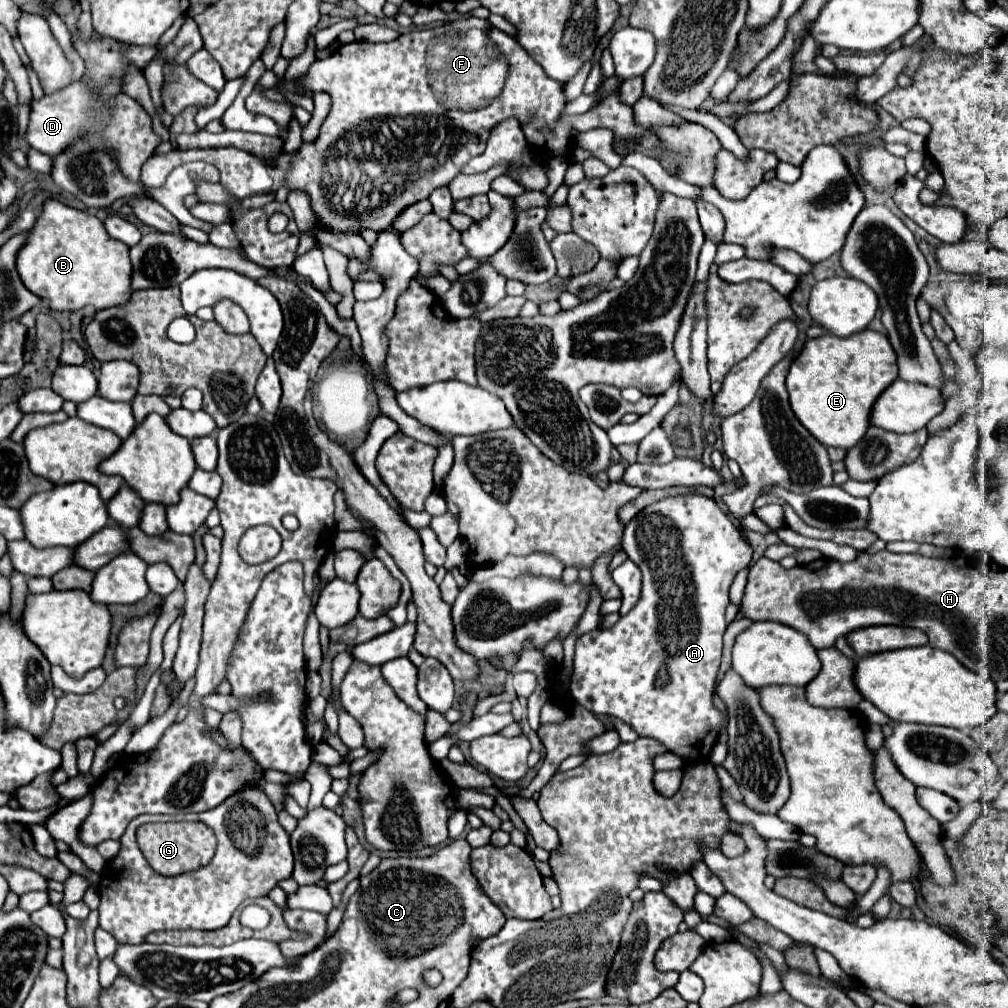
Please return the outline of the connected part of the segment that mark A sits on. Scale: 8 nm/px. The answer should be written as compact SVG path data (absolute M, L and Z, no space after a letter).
M684 494L684 496L670 496L666 500L658 500L654 504L650 504L648 508L644 508L642 512L638 512L638 516L634 516L634 520L630 520L624 526L624 536L622 536L622 550L628 554L628 558L642 570L642 592L640 592L640 600L636 602L636 606L622 616L612 628L604 630L604 628L596 628L588 634L582 634L576 640L576 654L574 654L574 672L572 672L572 684L570 684L570 694L574 694L574 700L584 706L586 710L604 710L600 714L612 714L620 720L624 720L628 726L632 726L632 730L638 736L648 736L658 740L668 752L680 756L686 764L694 764L694 762L702 762L706 760L706 756L710 754L712 746L718 740L720 730L726 724L726 716L714 706L712 696L714 696L714 686L716 686L716 674L720 668L720 658L722 658L722 634L726 630L726 620L724 620L724 610L728 606L728 588L734 580L734 576L752 560L752 548L740 538L738 528L732 524L732 520L718 508L718 504L714 502L714 498L706 498L700 494Z

